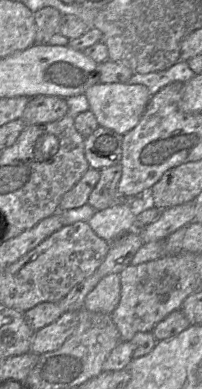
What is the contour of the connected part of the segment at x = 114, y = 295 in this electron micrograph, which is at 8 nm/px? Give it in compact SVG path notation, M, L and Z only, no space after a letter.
M112 273L100 279L84 300L83 308L96 313L111 314L121 297L120 274Z

